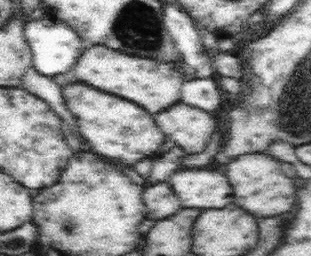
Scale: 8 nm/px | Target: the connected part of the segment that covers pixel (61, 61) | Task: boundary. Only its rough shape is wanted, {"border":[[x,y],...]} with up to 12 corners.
{"border":[[60,21],[26,23],[33,69],[68,73],[87,45]]}

